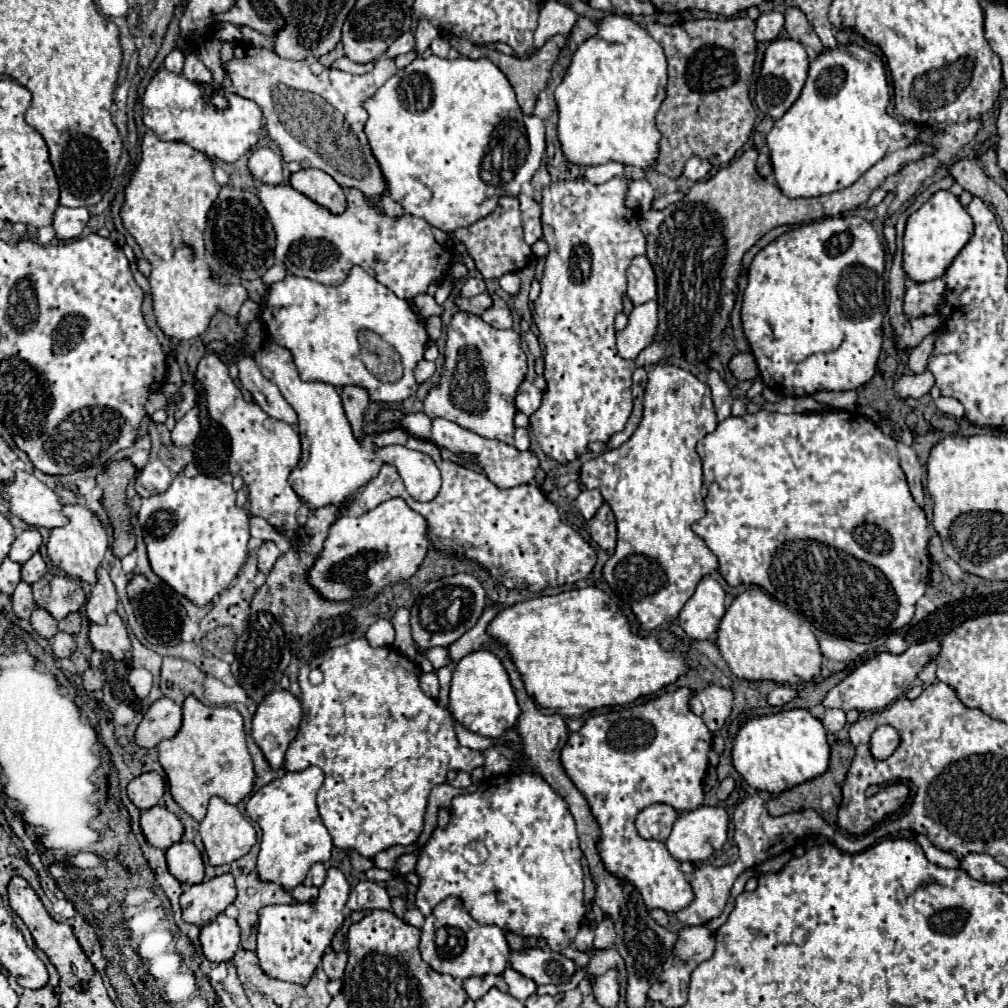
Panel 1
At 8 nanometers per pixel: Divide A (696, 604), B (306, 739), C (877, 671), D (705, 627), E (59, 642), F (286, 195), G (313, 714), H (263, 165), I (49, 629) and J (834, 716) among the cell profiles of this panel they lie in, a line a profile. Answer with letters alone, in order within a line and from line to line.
A D
B G
C
E
F
H
I
J

